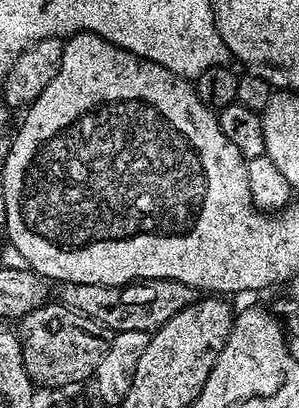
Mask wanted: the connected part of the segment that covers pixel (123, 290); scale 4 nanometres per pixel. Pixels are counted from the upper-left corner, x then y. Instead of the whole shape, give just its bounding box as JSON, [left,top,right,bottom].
[58,280,197,333]

